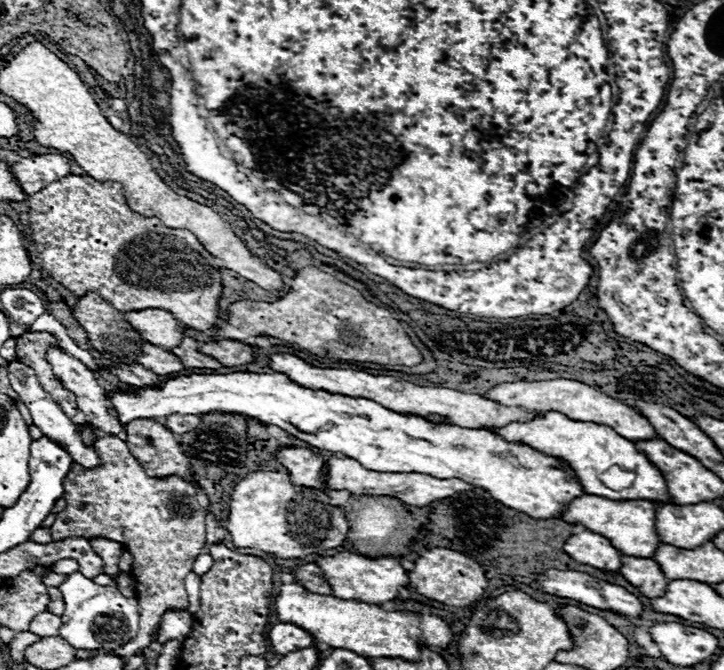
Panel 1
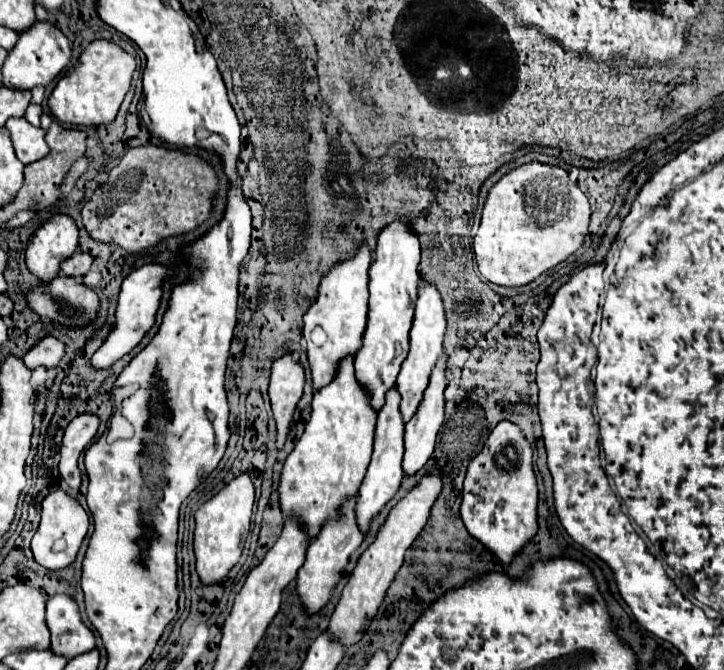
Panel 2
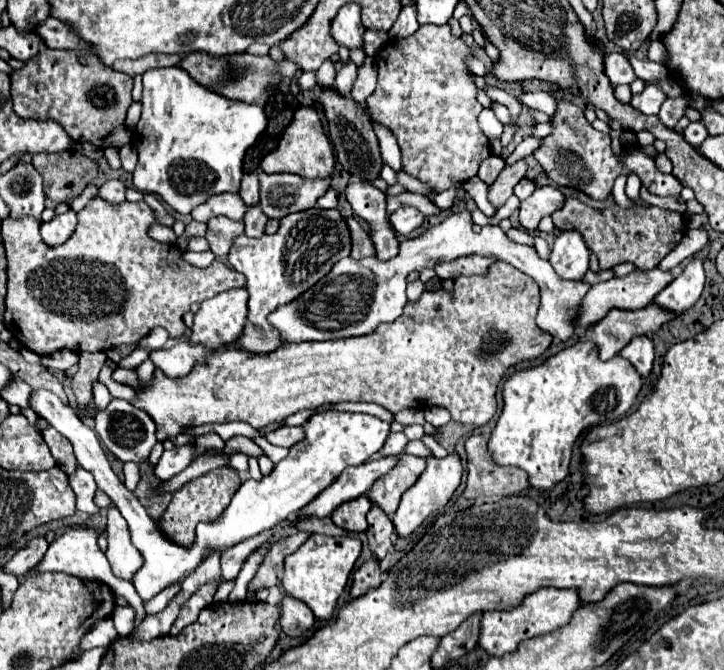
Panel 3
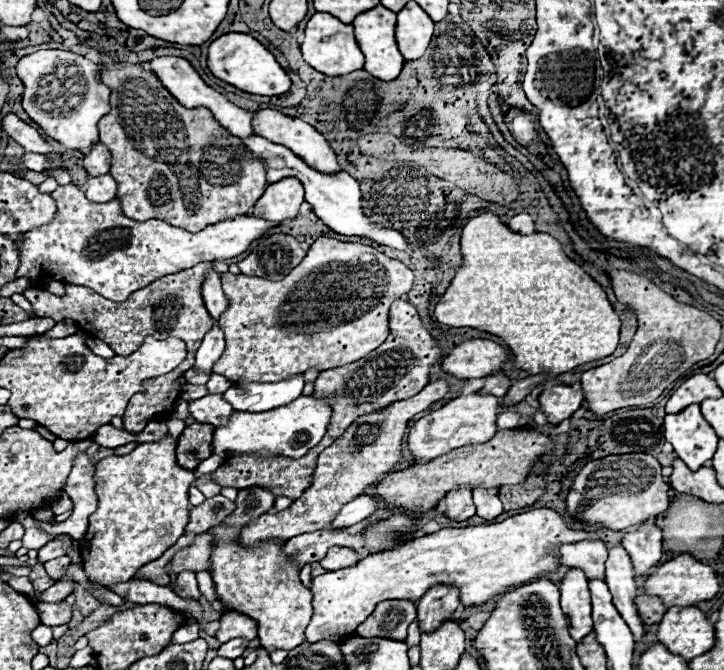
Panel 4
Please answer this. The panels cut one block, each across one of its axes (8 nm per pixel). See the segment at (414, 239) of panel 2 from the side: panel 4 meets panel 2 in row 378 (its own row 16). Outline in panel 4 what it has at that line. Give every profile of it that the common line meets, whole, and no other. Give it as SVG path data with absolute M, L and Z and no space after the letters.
M378 6L372 12L358 14L352 26L356 32L356 42L366 56L364 70L384 82L398 78L404 60L394 38L396 14Z

